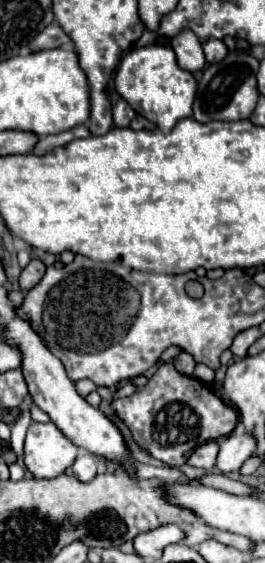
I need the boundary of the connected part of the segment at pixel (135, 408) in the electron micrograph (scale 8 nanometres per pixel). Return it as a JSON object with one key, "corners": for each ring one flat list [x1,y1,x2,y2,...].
{"corners":[[163,363,141,391,133,393,131,397,115,399,113,401,113,411,117,413,119,419,123,419,127,423,127,427,131,429,135,441,143,449,147,449,155,459,161,459,169,467,185,465,187,459,189,459,189,455,187,455,189,451,193,453,193,449,197,449,197,445,203,445,209,439,213,441,213,439,229,435,235,429,235,425,237,425,235,407,231,407,229,403,219,399,203,381,179,373,171,363]]}

